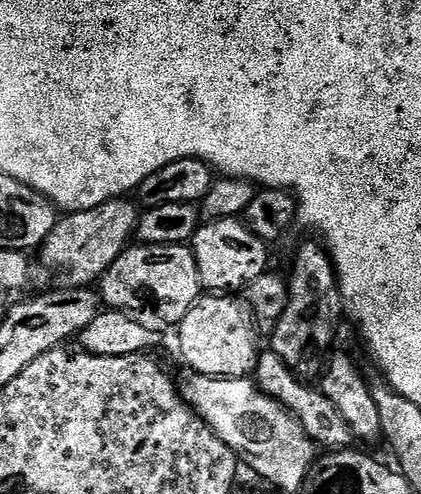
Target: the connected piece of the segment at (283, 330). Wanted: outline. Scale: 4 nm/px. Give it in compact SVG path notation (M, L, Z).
M319 241L304 242L296 250L292 275L287 275L287 302L277 324L270 331L271 353L277 354L301 380L319 379L333 349L336 321L342 318L342 299L335 267L327 249Z

